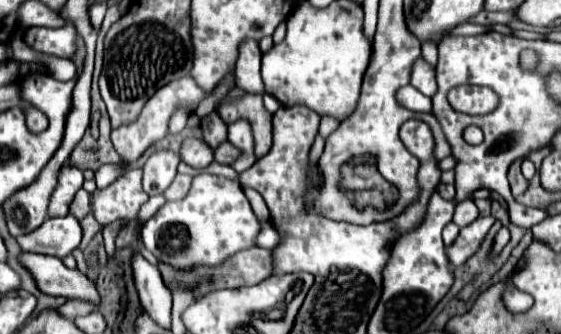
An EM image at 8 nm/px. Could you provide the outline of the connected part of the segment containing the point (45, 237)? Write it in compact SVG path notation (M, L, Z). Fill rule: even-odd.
M73 214L47 218L37 230L17 236L23 252L43 252L47 256L65 258L81 242L81 224Z

